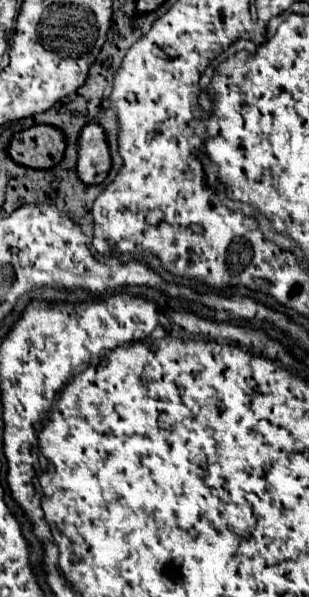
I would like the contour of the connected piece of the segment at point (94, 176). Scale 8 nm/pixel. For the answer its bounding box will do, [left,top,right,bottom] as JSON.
[79,123,111,185]

